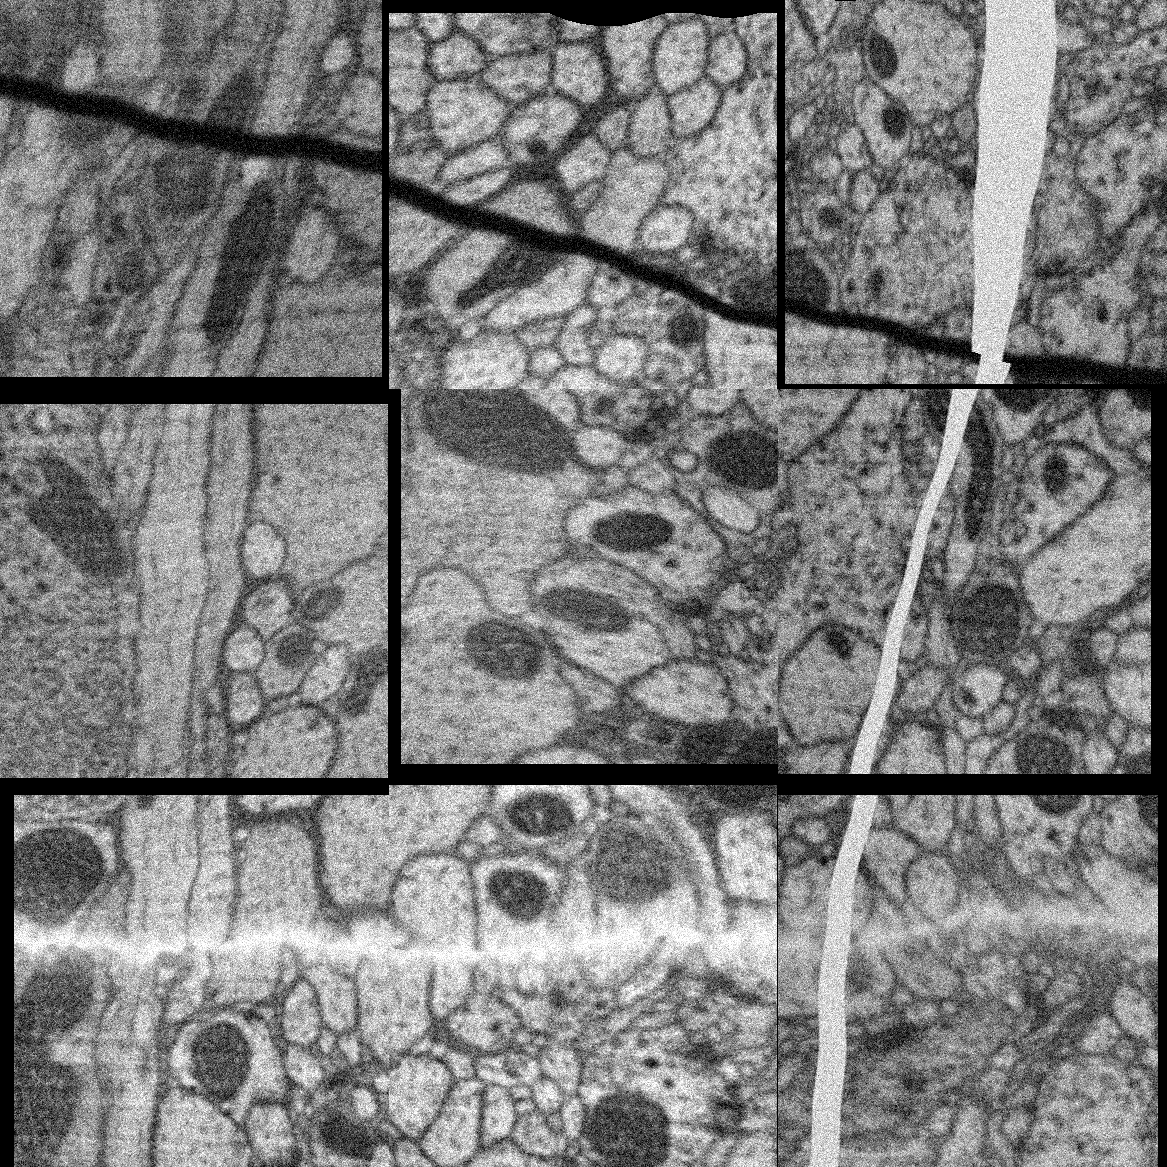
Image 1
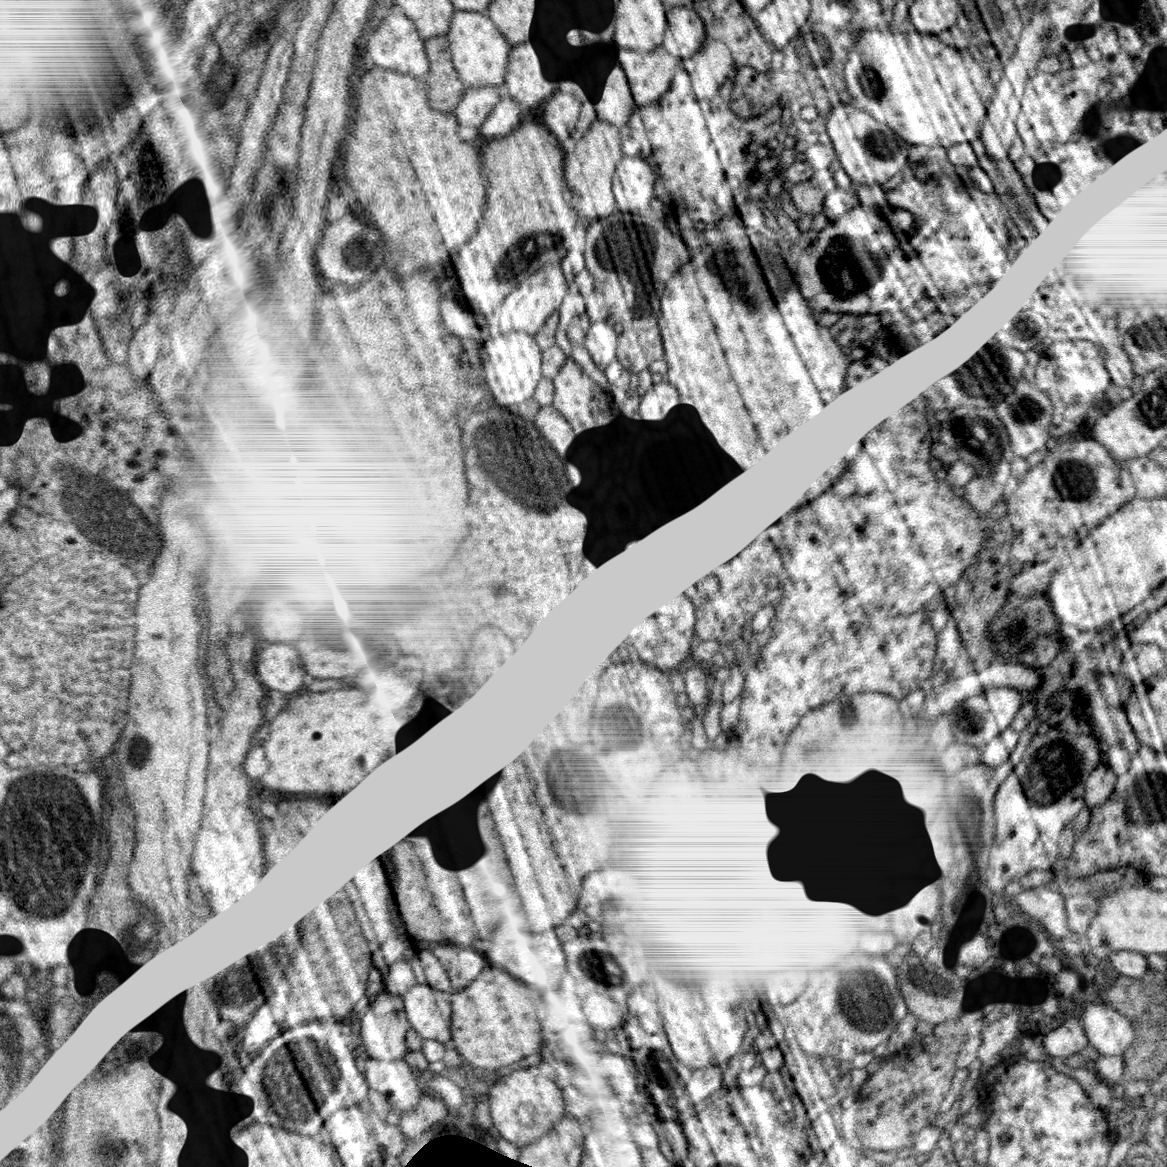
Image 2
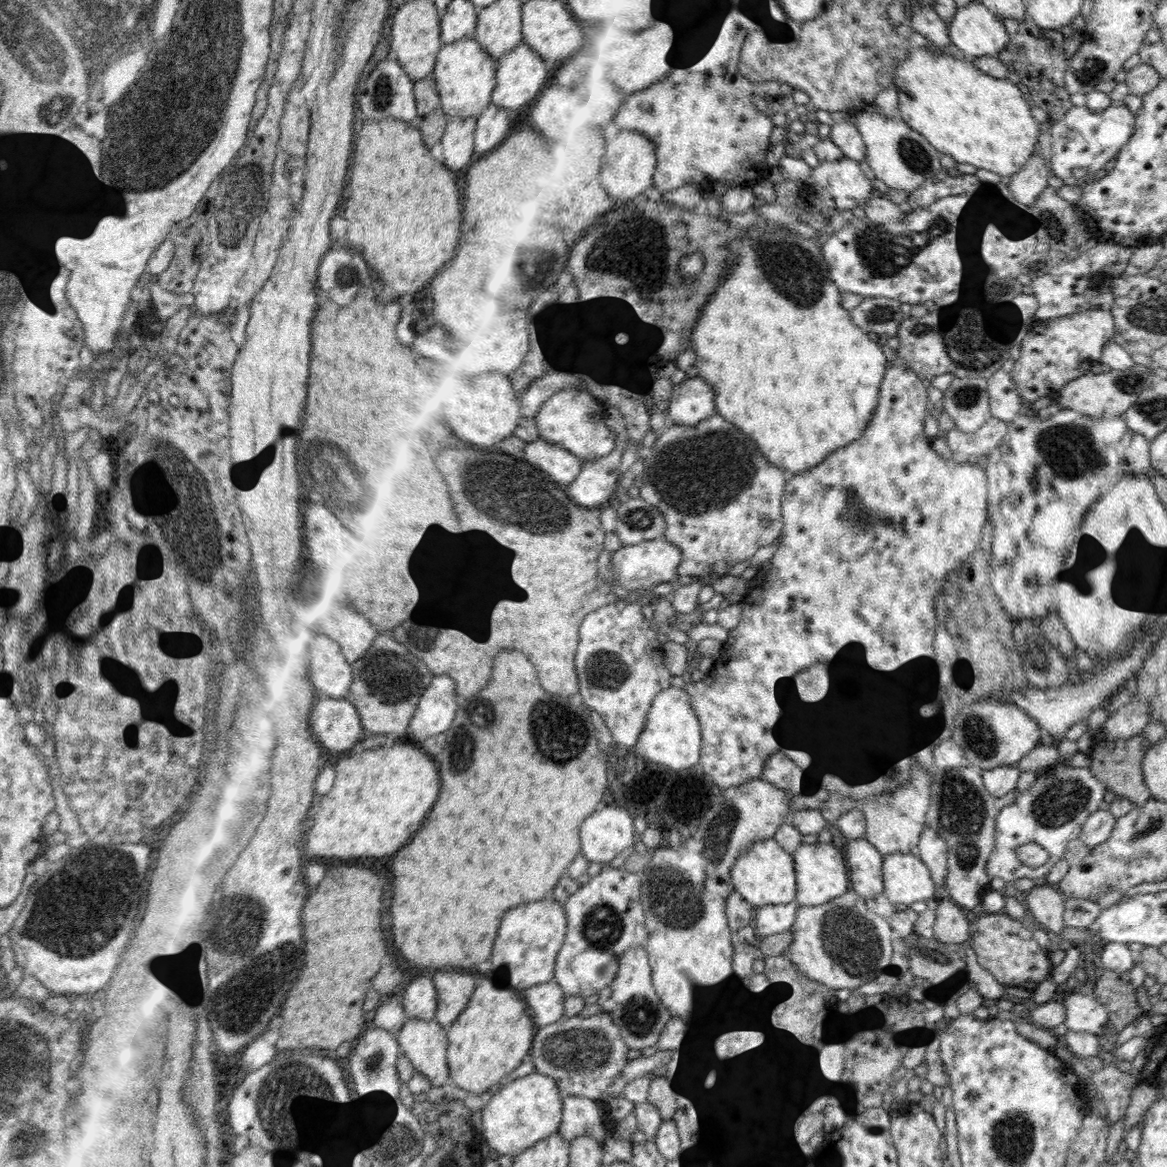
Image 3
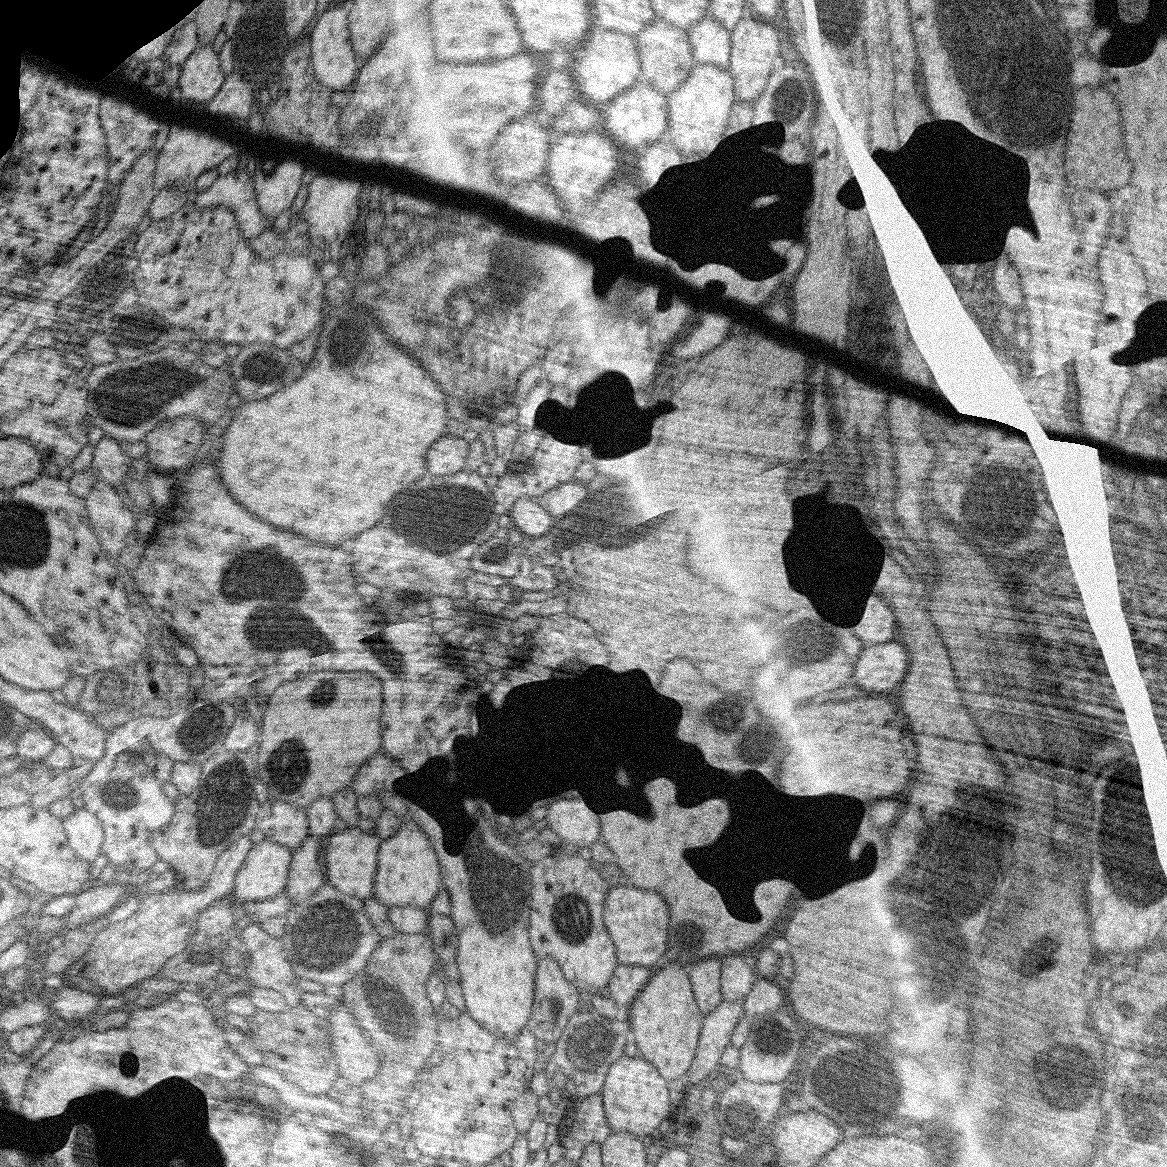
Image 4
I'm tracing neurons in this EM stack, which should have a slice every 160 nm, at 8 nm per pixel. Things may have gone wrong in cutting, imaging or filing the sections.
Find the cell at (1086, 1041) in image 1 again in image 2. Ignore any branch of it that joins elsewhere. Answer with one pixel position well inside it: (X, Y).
(1066, 1037)

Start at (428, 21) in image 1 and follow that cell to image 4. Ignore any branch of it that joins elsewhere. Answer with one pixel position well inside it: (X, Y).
(727, 4)

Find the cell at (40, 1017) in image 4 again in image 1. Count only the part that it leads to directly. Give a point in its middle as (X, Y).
(1135, 1013)

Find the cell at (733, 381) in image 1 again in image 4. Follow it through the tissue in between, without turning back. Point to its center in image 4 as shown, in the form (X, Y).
(318, 460)

